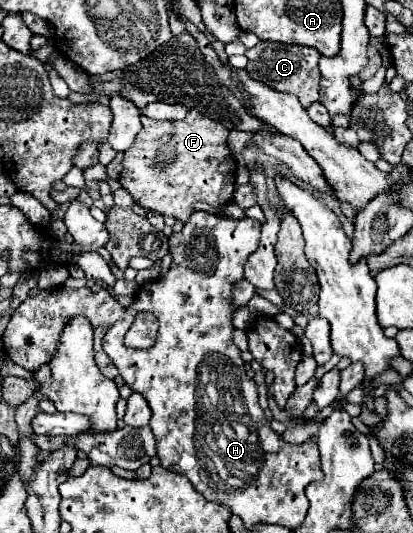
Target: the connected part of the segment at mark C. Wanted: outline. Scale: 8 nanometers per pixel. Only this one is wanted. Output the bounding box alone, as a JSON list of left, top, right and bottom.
[245,41,321,109]

